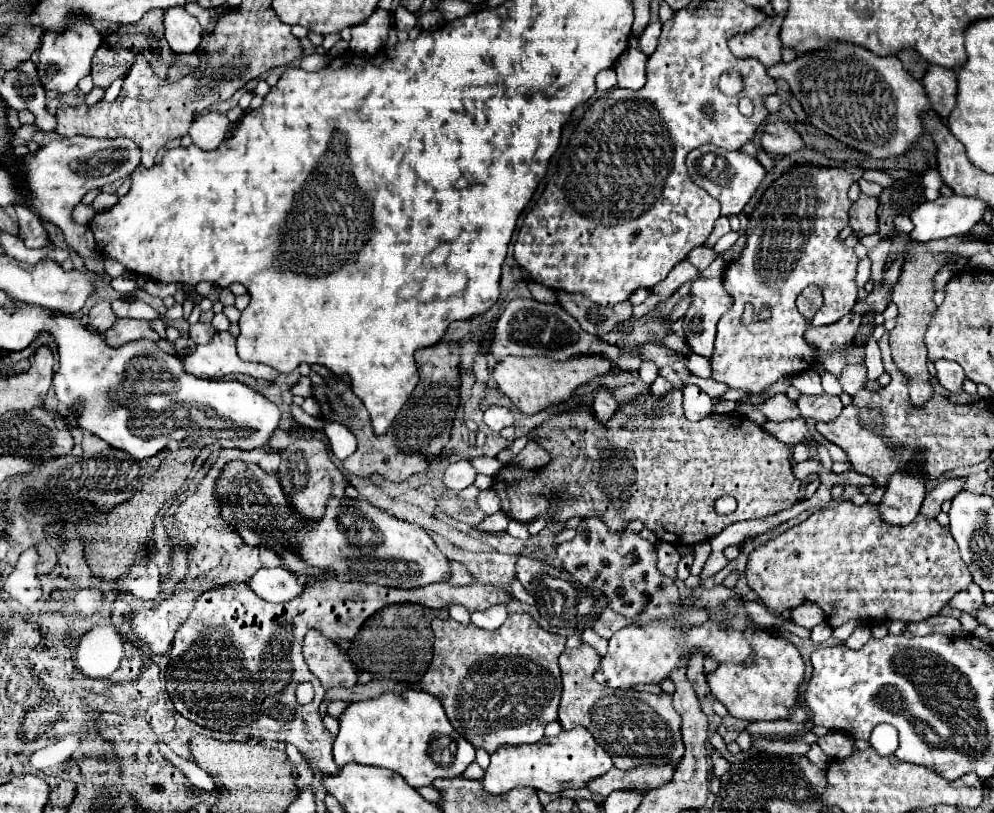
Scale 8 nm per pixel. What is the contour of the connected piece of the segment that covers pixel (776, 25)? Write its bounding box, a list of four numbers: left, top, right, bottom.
[729,15,783,67]

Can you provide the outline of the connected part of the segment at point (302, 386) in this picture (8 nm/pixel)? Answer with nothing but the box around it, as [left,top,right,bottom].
[291,376,312,398]

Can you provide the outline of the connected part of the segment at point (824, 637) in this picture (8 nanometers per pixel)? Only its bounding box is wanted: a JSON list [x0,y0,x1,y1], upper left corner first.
[811,622,833,645]

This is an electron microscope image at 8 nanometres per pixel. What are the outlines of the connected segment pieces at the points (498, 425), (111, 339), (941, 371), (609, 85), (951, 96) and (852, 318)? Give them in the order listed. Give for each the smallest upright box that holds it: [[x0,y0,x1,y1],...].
[[483,405,515,433],[107,319,159,347],[935,359,963,393],[595,69,617,93],[921,65,957,119],[805,313,861,351]]

